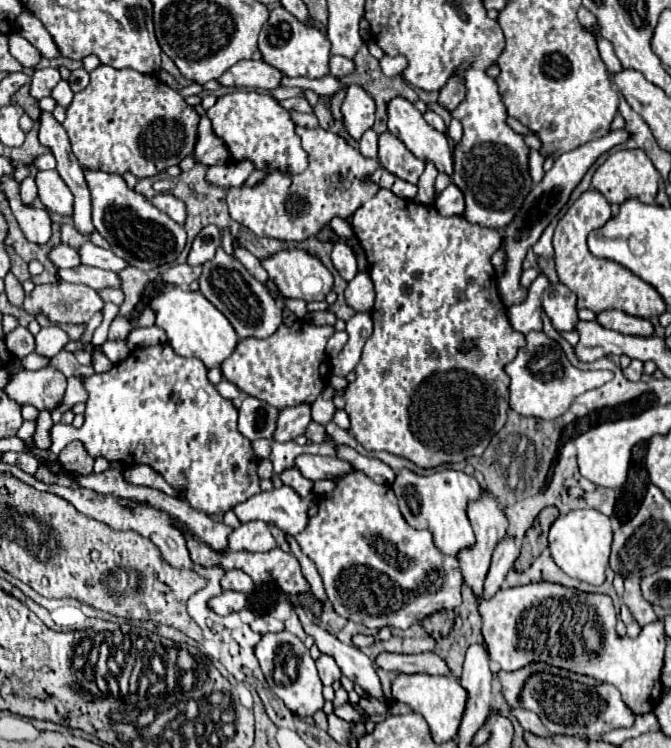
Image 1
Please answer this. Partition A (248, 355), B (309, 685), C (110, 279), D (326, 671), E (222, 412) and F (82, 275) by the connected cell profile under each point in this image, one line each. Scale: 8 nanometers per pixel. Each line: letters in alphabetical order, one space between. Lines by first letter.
A
B
C F
D
E

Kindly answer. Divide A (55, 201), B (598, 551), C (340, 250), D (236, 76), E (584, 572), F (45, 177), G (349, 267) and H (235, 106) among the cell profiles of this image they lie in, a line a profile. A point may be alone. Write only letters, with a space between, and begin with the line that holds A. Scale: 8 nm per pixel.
A F
B E
C G
D
H

